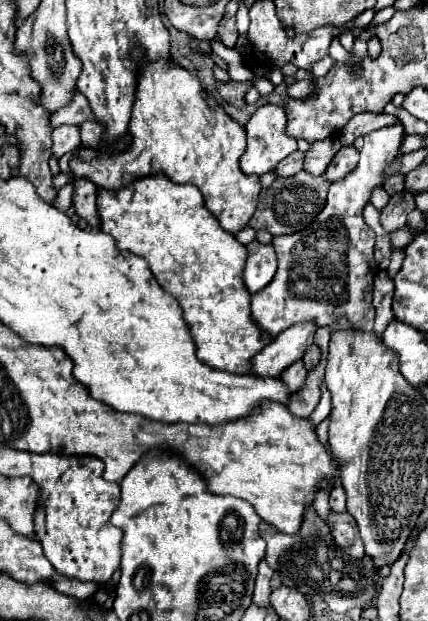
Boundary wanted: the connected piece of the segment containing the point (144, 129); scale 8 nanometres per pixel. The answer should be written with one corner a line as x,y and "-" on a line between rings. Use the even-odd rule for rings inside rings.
142,62
140,64
140,76
138,76
138,90
136,90
136,102
132,108
130,118
130,136
132,144
126,152
118,152
112,156
96,156
92,160
84,160
84,154
92,154
92,148
80,150
70,160
70,170
74,180
86,178
94,182
98,188
104,190
120,190
128,184
132,184
138,178
146,178
152,174
166,174
172,182
190,182
200,188
206,208
216,216
216,220
222,224
224,230
230,234
238,234
244,230
256,212
258,196
260,196
260,180
256,176
244,176
240,170
240,156
246,150
246,132
244,128
232,120
214,98
210,98
204,88
200,86
200,80
186,72
184,68
176,66
174,62

